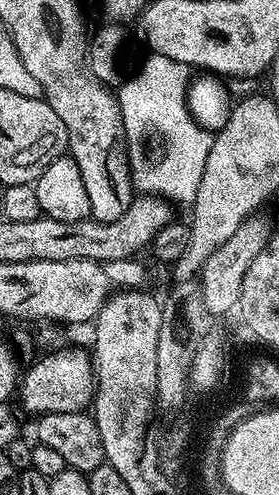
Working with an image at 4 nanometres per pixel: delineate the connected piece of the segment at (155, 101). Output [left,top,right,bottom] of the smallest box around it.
[116,54,214,206]

